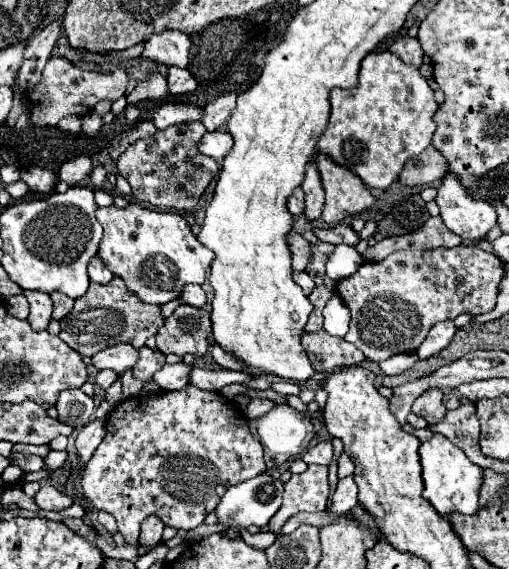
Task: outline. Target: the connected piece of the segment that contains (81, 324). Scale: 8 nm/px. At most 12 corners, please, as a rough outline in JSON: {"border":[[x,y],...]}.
{"border":[[120,278],[90,284],[60,338],[90,358],[140,350],[164,318]]}

